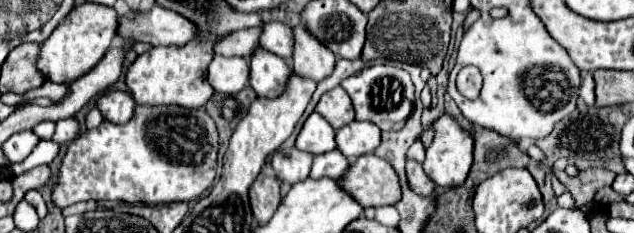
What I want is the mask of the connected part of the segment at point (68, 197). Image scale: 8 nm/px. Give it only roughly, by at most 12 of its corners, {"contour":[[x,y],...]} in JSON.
{"contour":[[138,105],[74,139],[52,201],[172,203],[214,181],[202,109]]}

